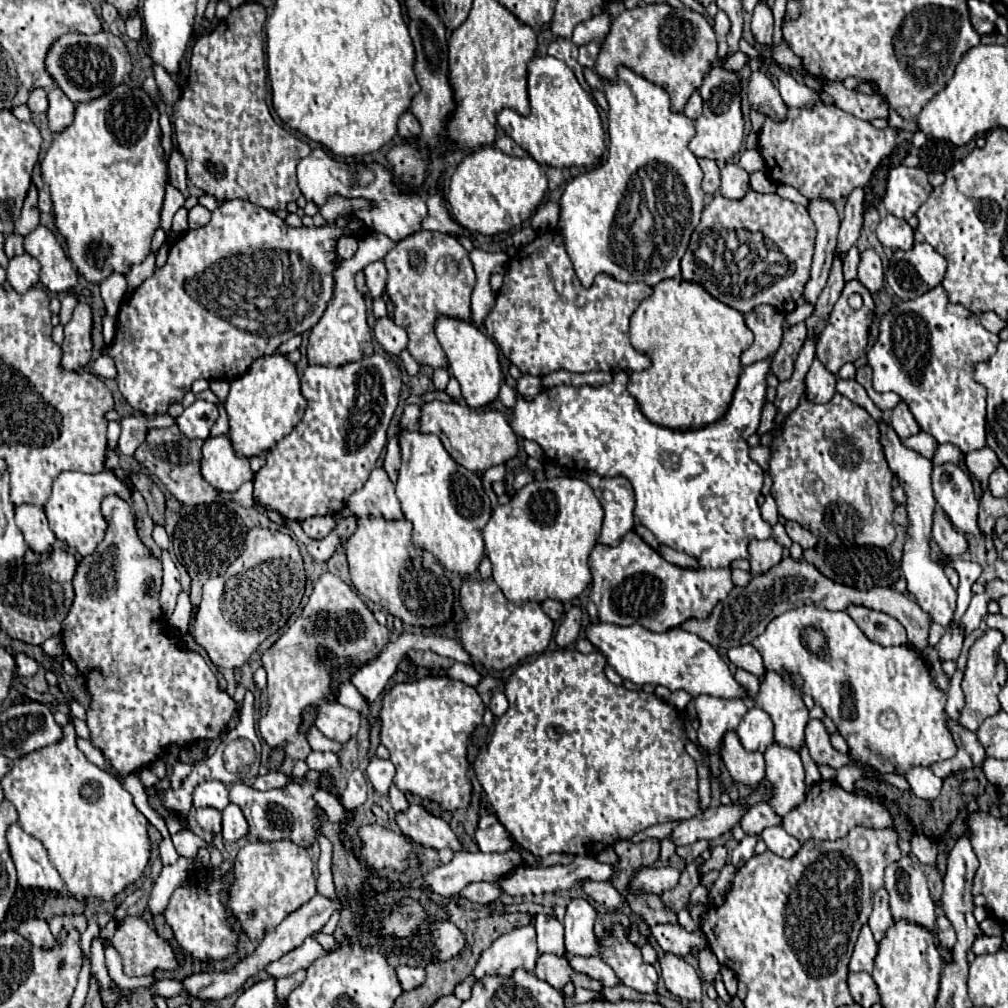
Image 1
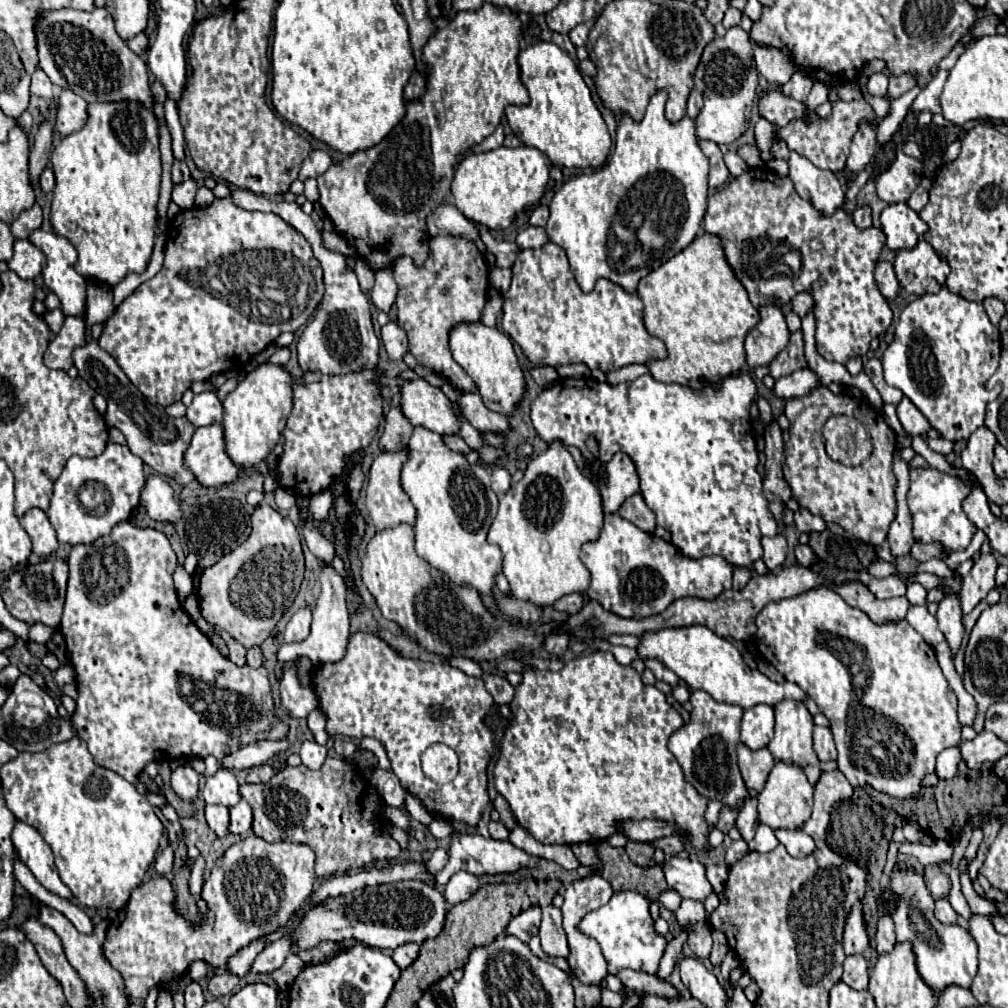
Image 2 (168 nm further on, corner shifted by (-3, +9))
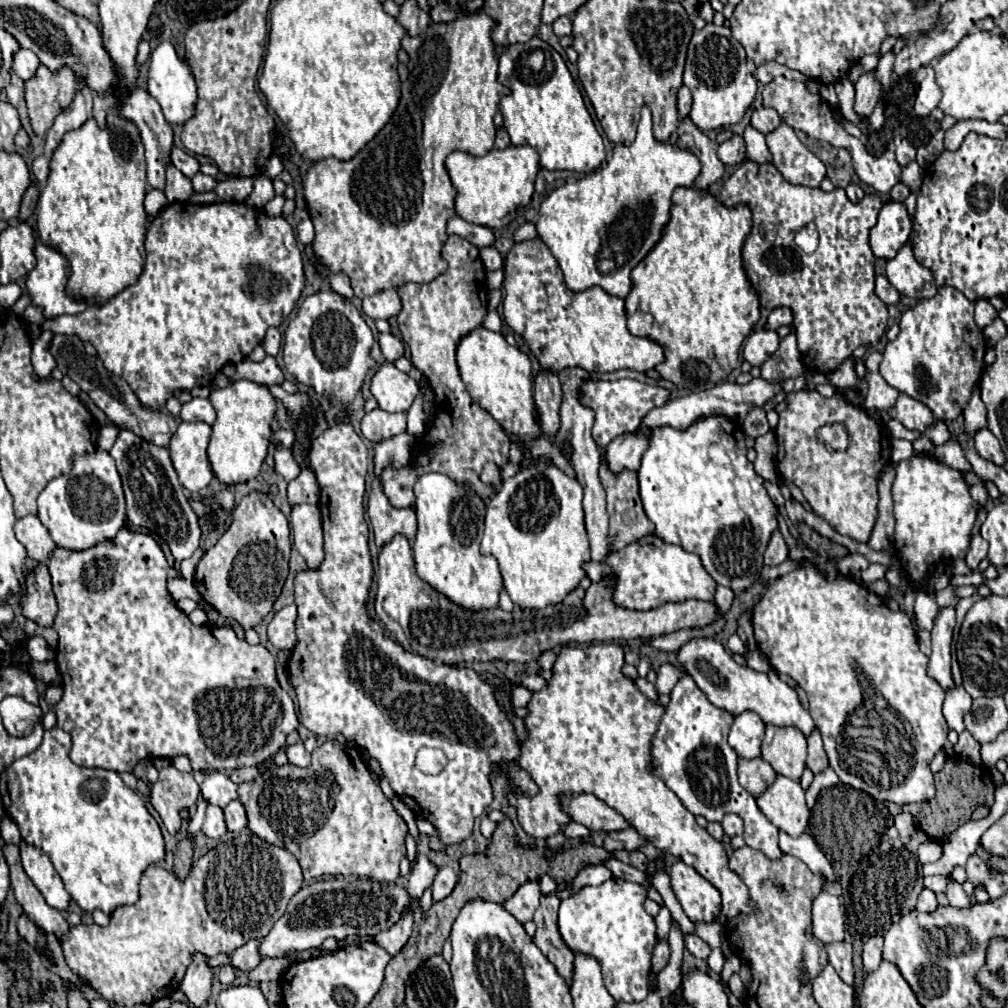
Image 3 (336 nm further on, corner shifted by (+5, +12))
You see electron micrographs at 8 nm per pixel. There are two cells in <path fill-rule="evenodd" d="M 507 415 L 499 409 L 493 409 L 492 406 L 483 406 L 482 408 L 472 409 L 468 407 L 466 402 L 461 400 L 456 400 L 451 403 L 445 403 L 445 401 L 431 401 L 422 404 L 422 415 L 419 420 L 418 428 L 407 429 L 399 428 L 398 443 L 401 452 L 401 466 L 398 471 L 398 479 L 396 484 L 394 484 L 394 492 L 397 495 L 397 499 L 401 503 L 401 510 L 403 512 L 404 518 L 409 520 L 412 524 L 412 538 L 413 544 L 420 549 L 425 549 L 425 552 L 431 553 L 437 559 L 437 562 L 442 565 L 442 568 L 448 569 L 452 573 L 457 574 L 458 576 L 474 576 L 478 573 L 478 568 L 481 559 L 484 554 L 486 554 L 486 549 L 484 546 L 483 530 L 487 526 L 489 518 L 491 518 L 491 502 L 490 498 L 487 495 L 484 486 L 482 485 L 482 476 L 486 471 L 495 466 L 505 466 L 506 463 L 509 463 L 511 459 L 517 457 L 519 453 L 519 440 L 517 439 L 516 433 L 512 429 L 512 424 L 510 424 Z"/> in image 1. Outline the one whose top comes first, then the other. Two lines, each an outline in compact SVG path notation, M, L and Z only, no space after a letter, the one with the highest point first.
M434 400L422 404L418 428L437 433L443 447L458 465L483 476L492 467L505 466L519 453L519 440L507 418L503 411L493 409L490 405L472 409L461 400L451 403Z
M399 428L398 443L401 452L401 466L394 492L401 503L404 518L412 524L413 544L425 552L431 553L442 565L458 576L474 576L478 573L481 559L486 554L483 530L491 518L491 502L484 486L482 476L476 475L458 465L447 453L437 433L423 429Z

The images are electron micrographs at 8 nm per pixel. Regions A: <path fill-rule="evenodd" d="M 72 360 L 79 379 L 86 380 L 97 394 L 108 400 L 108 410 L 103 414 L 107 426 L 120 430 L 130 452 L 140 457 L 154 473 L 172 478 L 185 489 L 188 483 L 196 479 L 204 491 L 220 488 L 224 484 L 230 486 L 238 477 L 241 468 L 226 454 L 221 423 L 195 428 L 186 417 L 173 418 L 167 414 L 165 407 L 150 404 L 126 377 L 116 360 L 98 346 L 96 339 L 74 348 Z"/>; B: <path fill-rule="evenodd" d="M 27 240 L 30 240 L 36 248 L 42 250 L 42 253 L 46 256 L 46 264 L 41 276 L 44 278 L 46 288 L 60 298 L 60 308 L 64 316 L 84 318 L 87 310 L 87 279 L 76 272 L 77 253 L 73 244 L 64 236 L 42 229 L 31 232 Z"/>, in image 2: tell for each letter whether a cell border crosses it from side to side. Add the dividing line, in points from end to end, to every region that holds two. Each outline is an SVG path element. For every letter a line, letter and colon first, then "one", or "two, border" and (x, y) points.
A: two, border (195, 428), (182, 453), (182, 463), (193, 475), (194, 479)
B: one

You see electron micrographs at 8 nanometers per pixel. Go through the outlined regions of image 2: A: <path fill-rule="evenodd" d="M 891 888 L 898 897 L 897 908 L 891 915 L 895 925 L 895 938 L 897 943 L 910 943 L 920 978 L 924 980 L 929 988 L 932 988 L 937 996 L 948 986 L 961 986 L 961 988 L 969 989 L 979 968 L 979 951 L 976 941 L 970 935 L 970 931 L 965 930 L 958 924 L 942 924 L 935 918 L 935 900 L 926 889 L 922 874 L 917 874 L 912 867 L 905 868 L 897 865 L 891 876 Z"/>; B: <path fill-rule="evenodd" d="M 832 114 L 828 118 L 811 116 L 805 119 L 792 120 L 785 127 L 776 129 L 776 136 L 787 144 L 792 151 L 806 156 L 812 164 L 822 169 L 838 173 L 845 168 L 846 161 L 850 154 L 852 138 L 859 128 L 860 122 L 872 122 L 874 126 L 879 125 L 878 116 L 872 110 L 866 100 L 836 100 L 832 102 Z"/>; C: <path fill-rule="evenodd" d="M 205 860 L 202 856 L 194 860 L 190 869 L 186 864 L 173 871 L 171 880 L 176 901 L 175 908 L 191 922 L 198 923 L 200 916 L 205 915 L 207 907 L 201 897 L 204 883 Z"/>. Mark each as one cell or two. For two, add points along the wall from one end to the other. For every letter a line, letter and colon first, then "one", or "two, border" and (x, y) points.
A: one
B: one
C: two, border (191, 869), (188, 886), (200, 915)

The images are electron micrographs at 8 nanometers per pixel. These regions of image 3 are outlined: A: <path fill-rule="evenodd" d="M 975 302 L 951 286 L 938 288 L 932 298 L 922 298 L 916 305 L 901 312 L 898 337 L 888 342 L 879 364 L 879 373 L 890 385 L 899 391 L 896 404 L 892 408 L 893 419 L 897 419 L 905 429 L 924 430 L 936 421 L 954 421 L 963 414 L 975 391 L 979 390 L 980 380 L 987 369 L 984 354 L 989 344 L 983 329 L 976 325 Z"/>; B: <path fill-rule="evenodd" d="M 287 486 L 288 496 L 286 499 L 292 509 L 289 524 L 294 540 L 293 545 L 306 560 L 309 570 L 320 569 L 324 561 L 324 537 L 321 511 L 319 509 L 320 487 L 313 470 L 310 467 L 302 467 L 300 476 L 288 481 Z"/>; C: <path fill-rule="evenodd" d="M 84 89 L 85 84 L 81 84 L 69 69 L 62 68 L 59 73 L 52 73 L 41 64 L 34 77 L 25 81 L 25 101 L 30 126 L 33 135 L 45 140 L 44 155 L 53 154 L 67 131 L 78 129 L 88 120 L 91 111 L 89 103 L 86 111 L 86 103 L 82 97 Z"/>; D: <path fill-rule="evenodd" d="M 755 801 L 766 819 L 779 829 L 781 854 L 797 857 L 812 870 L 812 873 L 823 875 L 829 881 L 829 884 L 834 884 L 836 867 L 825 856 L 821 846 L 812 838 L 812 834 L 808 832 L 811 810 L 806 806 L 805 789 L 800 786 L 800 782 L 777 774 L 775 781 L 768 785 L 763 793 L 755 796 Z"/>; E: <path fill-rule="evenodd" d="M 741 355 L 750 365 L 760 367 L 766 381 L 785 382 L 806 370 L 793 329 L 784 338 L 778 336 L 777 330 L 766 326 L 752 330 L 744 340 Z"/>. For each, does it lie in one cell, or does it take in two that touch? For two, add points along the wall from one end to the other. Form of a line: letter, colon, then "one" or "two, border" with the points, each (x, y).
A: two, border (899, 394), (903, 392), (919, 400), (931, 412), (935, 421)
B: two, border (318, 504), (302, 503), (291, 508)
C: two, border (83, 91), (80, 89), (72, 97), (71, 103), (53, 120), (44, 138)
D: two, border (779, 831), (783, 830), (792, 836), (797, 836), (801, 832), (807, 831)
E: two, border (781, 338), (776, 350), (759, 366)

